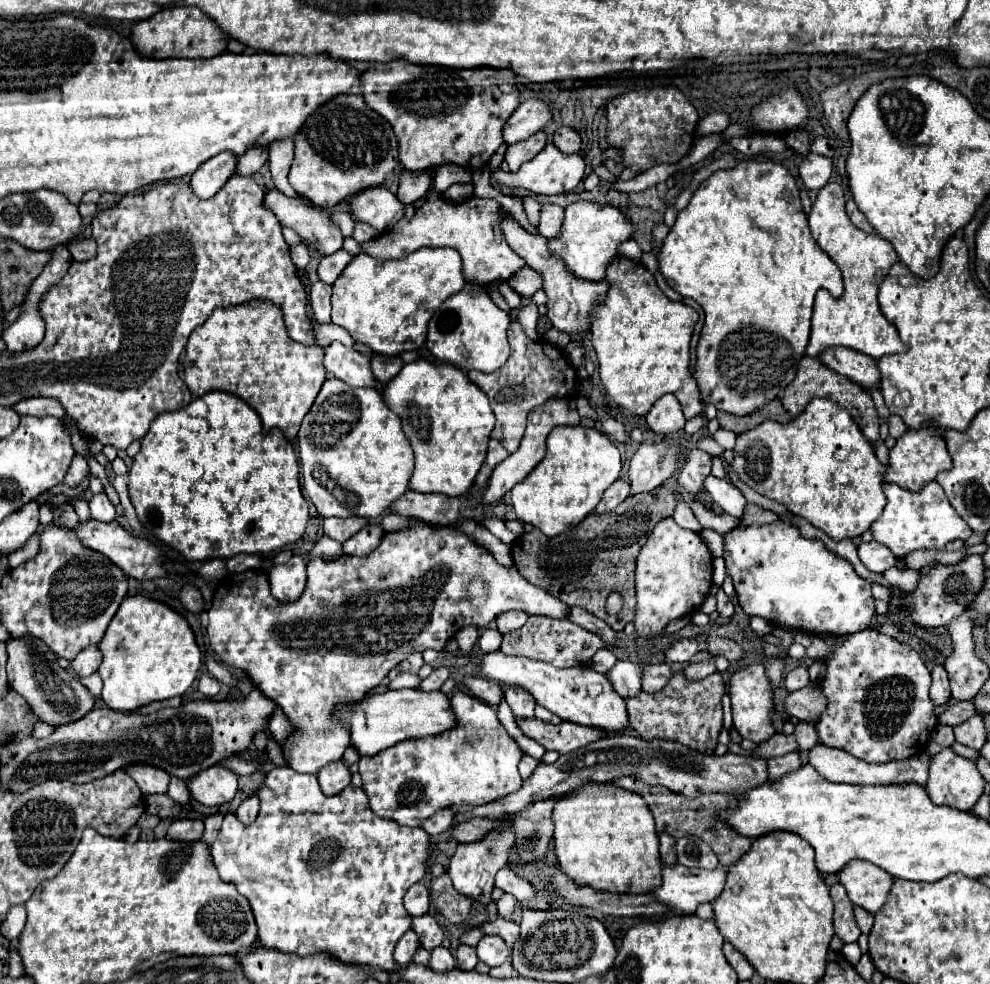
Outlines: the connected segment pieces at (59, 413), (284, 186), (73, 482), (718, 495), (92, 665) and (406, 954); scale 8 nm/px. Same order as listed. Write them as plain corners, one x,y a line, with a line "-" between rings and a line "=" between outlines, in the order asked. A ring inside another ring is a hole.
34,398
34,400
22,400
22,404
16,404
14,410
20,416
36,416
36,418
44,418
44,416
54,416
58,420
62,420
66,416
62,404
58,404
58,400
46,400
46,398
=
280,140
268,146
268,162
270,162
270,174
274,180
274,186
286,194
286,196
294,196
294,198
302,198
304,204
312,204
308,198
296,194
296,190
290,186
288,182
288,172
294,160
294,142
292,140
=
76,454
76,456
72,458
72,464
70,464
70,468
68,468
68,474
66,474
66,478
64,478
64,484
70,486
70,488
74,488
74,486
78,486
86,476
88,476
88,464
86,464
86,460
84,460
82,456
=
708,476
704,486
710,492
712,502
716,502
726,514
732,514
736,518
742,516
742,512
746,508
746,498
742,496
742,492
736,486
732,486
726,480
718,480
714,476
=
96,646
84,648
84,650
72,660
72,670
76,672
76,678
82,680
82,678
92,676
92,674
98,670
100,660
102,660
102,654
98,652
=
408,930
408,932
404,932
404,936
398,940
398,944
394,948
394,960
398,964
410,964
412,962
412,956
414,956
414,952
418,948
420,948
418,936
412,930

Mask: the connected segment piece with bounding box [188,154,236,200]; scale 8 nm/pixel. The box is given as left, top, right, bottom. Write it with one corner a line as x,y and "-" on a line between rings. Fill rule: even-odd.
230,154
214,156
214,160
206,160
190,178
190,188
198,198
212,198
224,184
226,180
234,174
236,168
236,158

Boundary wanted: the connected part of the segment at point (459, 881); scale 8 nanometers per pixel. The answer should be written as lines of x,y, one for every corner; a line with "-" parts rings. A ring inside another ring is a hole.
512,816
494,818
492,822
494,822
492,830
482,840
476,840
470,844
460,842
454,856
450,858
450,866
448,866
448,874
452,878
454,888
460,894
472,896
474,900
478,900
482,904
490,902
490,892
494,888
494,876
500,868
504,868
508,864
508,858
516,846
516,828
512,822

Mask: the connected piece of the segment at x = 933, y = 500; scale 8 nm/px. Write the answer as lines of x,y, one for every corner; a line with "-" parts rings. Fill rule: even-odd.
932,480
926,482
918,492
900,488
898,484
882,484
886,494
886,508
882,516
870,526
874,540
892,550
896,558
902,558
914,550
942,550
948,542
960,538
968,540
972,536
970,526
954,512
942,488

